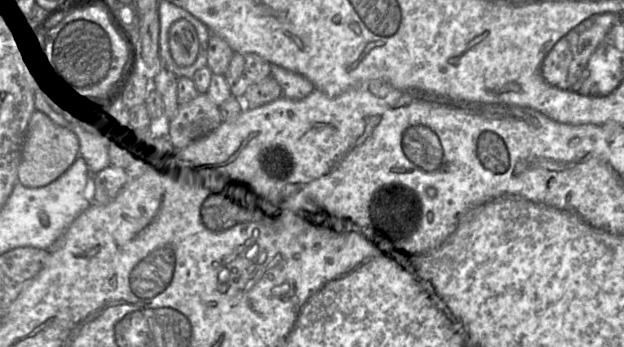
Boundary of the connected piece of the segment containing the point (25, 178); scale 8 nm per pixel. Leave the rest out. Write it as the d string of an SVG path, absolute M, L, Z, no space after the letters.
M32 114L18 168L19 182L29 188L43 187L60 177L79 156L79 141L74 133L56 125L45 114Z

